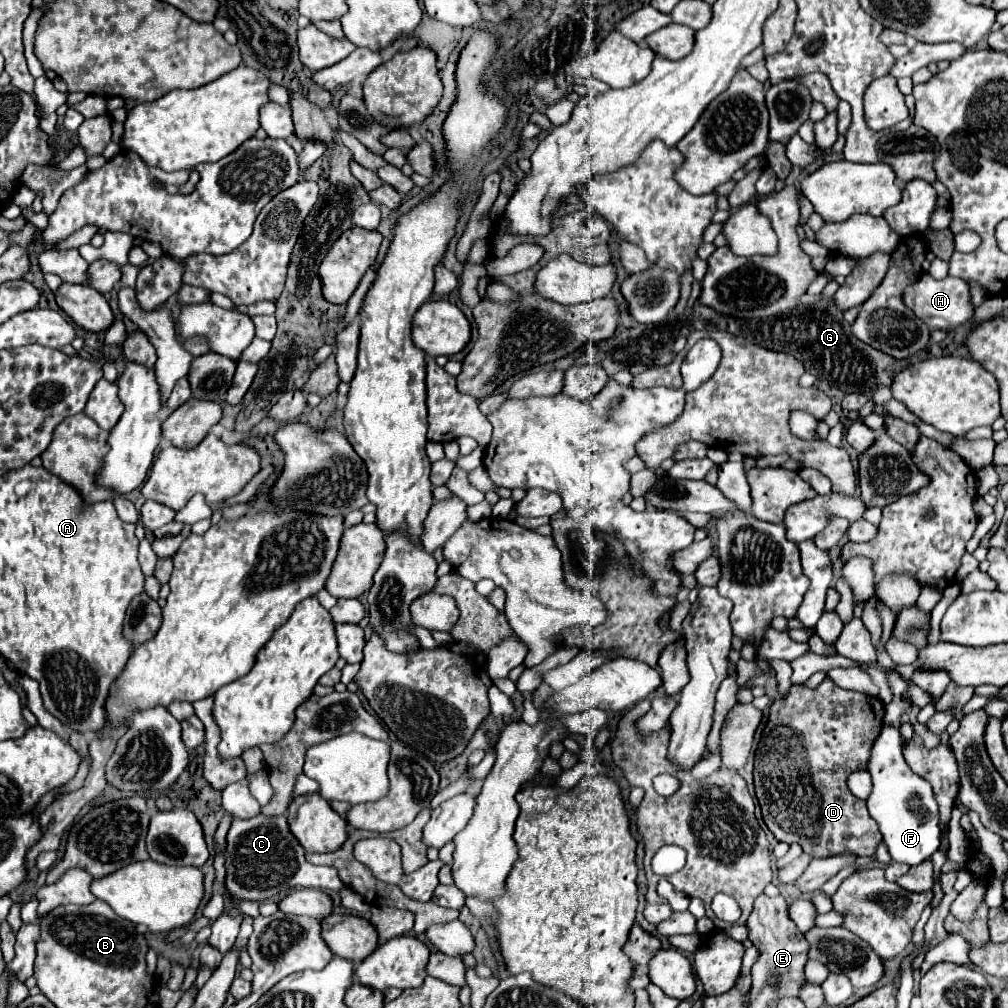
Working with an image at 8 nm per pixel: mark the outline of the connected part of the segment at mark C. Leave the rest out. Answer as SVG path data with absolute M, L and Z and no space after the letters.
M263 817L241 821L233 819L227 835L227 889L233 899L271 899L293 887L311 887L323 891L339 891L343 887L333 867L317 867L305 861L305 849L289 831L285 817Z

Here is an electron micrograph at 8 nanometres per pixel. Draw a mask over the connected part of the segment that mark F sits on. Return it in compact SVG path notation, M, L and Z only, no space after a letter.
M883 725L881 735L873 745L869 773L873 777L873 791L867 799L867 809L877 821L879 831L883 835L883 843L887 845L893 861L907 865L919 865L927 861L939 849L941 843L937 803L933 799L931 785L923 777L915 775L905 763L901 753L901 733L897 727Z

